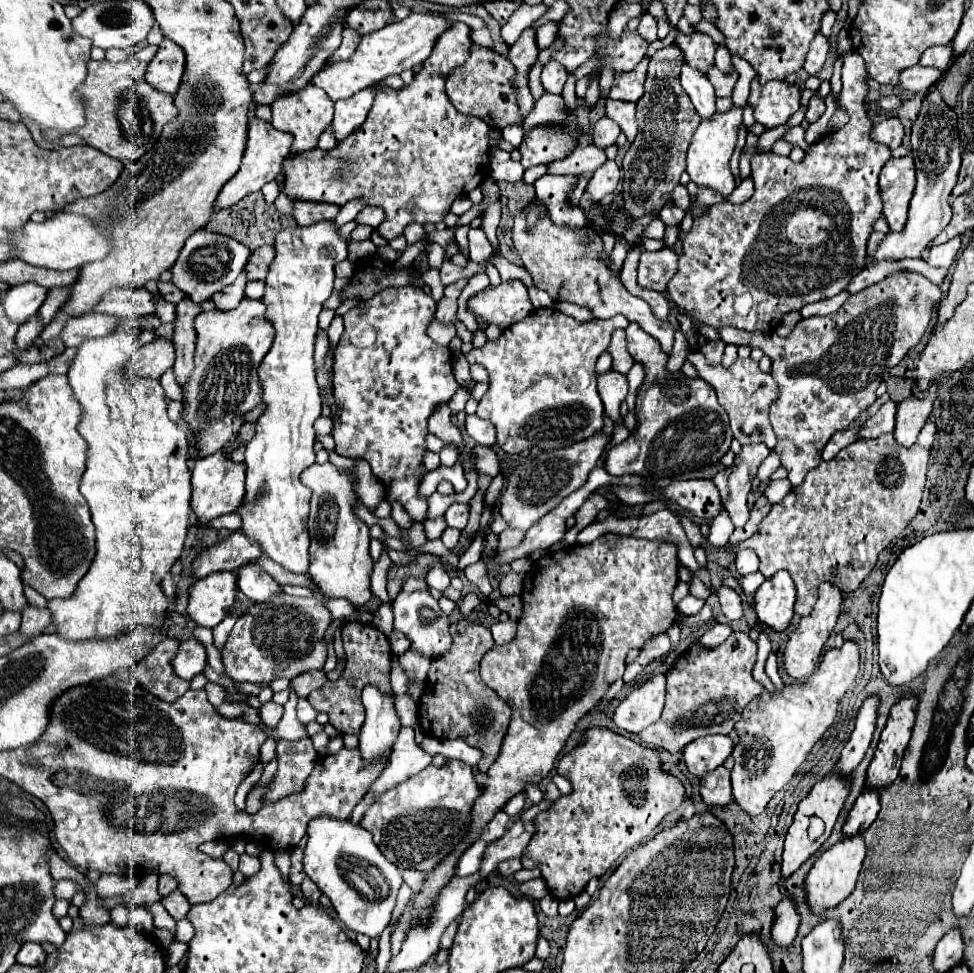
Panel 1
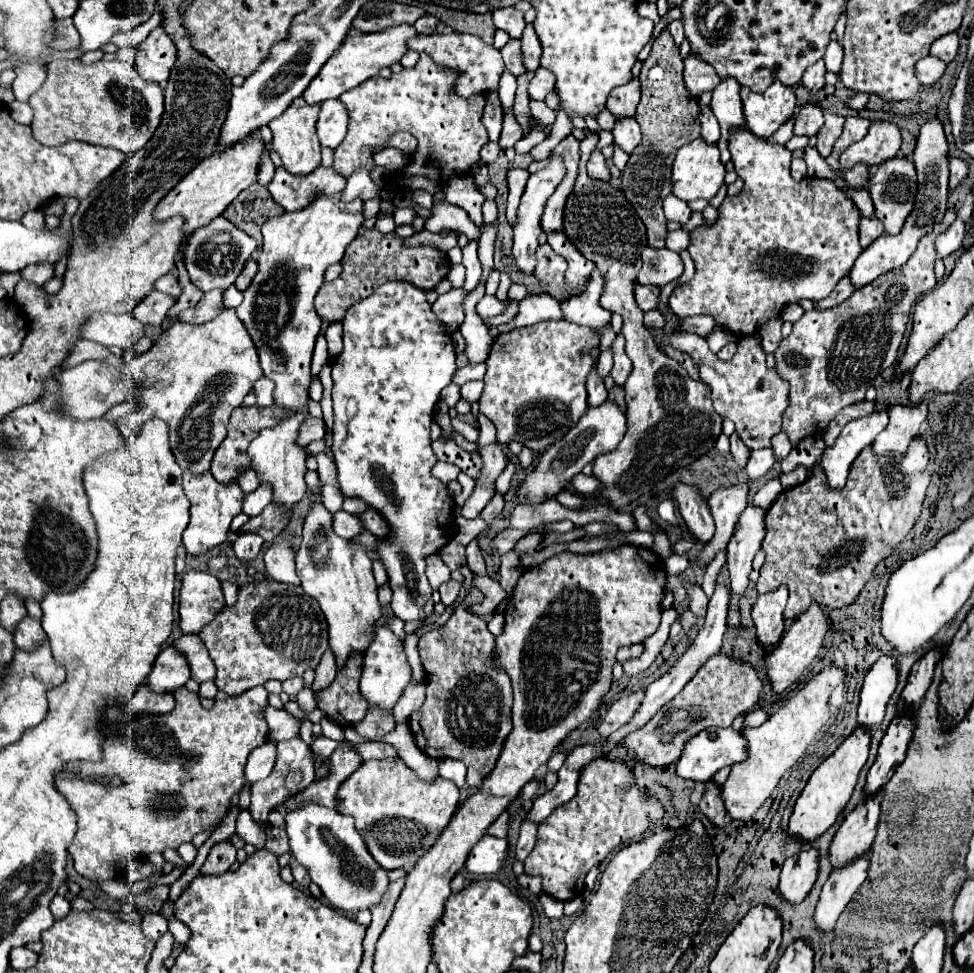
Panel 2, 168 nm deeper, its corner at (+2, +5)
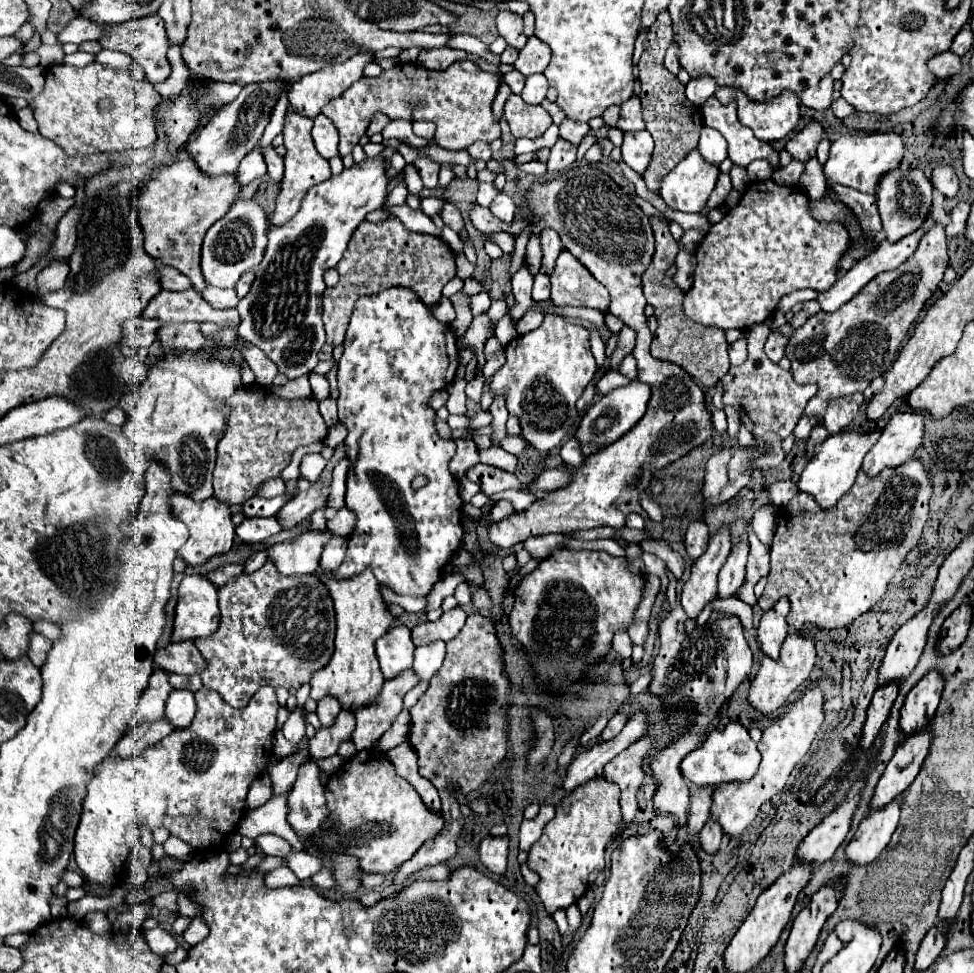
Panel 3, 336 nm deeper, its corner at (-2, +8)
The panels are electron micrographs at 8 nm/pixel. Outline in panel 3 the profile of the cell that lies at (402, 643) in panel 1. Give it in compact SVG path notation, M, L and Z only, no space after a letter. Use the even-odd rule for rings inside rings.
M442 575L433 586L433 589L431 589L431 593L427 595L427 601L429 601L427 609L429 609L429 611L431 611L431 609L439 609L441 603L443 603L443 599L449 597L449 595L453 595L455 587L457 587L461 581L463 581L461 575Z

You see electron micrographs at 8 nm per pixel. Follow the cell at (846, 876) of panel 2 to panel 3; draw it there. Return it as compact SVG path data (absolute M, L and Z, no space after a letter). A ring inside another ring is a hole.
M895 797L889 805L883 809L871 811L861 823L847 845L847 859L857 865L867 865L873 859L879 857L879 853L887 847L897 821L899 821L899 811L901 811L903 797Z

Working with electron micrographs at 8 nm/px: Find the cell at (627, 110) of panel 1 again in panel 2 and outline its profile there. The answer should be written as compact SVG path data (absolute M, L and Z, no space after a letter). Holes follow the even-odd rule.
M617 118L613 136L615 136L615 144L619 144L627 154L631 154L641 140L641 128L635 122L635 118Z

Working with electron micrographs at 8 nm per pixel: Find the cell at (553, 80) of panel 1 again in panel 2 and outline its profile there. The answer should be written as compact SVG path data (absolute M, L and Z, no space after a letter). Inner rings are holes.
M537 68L535 78L529 84L529 98L543 100L555 88L555 74L547 68Z

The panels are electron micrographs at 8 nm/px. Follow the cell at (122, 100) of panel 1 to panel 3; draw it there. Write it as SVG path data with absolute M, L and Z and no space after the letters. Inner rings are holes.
M59 63L59 65L51 65L45 71L45 89L39 97L35 97L33 113L39 123L39 133L55 141L69 157L75 157L75 155L93 155L93 153L107 153L107 151L151 147L157 137L151 115L159 101L161 101L161 95L153 89L153 85L147 79L137 81L129 73L117 73L99 63L89 63L81 69Z

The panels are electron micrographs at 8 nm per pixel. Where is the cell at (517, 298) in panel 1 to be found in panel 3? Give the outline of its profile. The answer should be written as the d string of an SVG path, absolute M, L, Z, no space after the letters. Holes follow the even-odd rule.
M483 313L479 317L473 319L471 327L467 329L467 333L459 339L459 343L463 347L475 347L476 356L478 358L478 371L482 372L483 366L485 364L485 355L483 353L483 343L491 337L493 333L493 327L491 327L491 321L489 317Z

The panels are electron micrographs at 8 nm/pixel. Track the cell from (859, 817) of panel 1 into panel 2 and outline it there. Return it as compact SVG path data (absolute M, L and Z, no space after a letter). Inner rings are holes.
M899 714L897 718L893 718L893 722L889 724L881 744L879 744L879 754L867 774L867 784L865 784L865 796L873 796L877 794L893 776L895 768L901 764L905 752L907 752L907 744L913 736L913 718Z

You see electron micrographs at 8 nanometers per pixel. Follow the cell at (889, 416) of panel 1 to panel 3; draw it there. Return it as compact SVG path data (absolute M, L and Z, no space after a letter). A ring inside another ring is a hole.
M841 431L837 435L829 435L819 447L815 457L811 457L811 461L807 463L807 467L801 473L801 479L797 483L799 491L809 493L821 509L831 509L839 497L843 493L847 493L851 489L851 485L855 483L855 477L861 469L863 457L869 453L869 449L877 443L879 439L879 431L873 433L857 433L857 431Z

